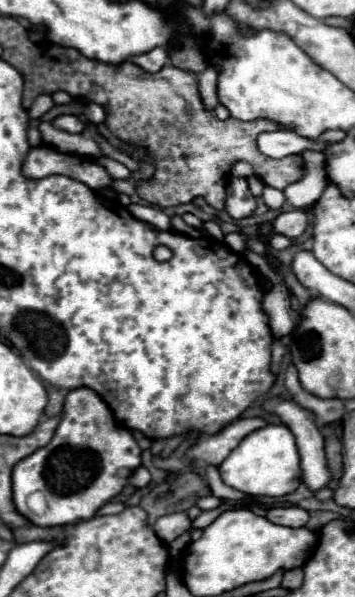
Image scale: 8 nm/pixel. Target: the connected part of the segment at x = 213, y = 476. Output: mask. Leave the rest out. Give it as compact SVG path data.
M207 466L205 468L205 472L207 472L207 480L209 480L209 488L211 488L211 492L213 492L213 496L217 496L217 498L221 498L221 500L241 500L241 498L245 498L247 494L243 494L243 492L239 492L239 490L233 490L231 486L227 486L227 484L223 484L223 480L221 480L221 476L217 474L217 468L215 466Z

